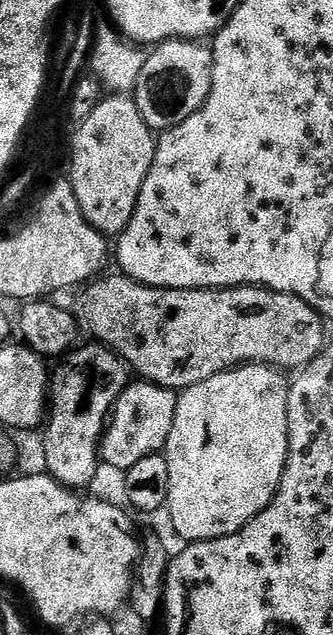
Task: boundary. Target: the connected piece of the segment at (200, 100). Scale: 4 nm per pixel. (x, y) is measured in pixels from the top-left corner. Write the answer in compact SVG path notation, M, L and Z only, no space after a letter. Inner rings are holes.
M168 39L165 43L156 44L146 54L143 73L139 73L139 81L131 98L136 101L139 113L143 113L143 121L154 133L164 133L183 125L187 117L198 111L207 101L211 93L211 77L213 76L213 53L204 42L188 39Z

